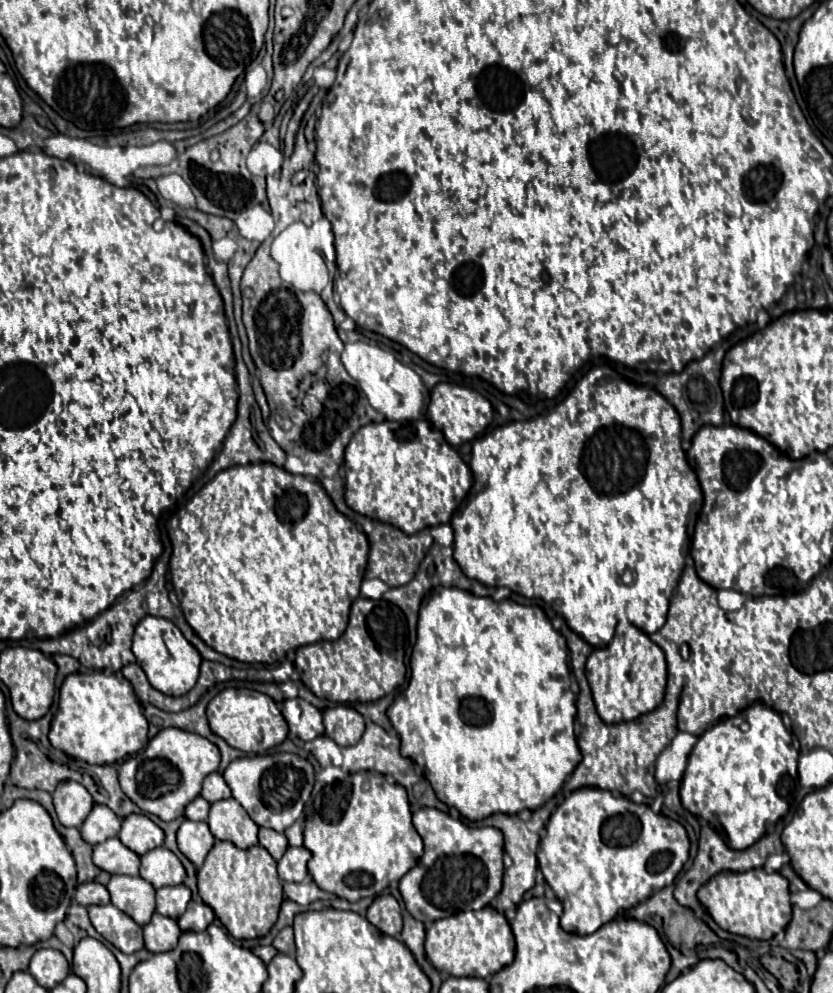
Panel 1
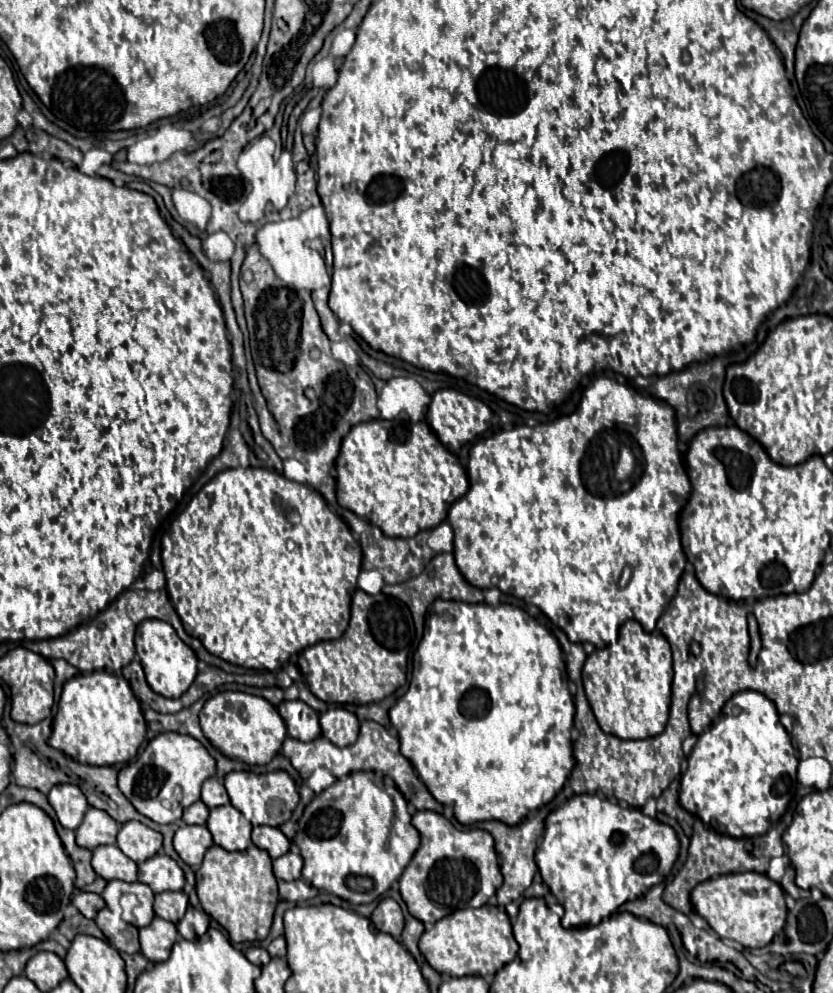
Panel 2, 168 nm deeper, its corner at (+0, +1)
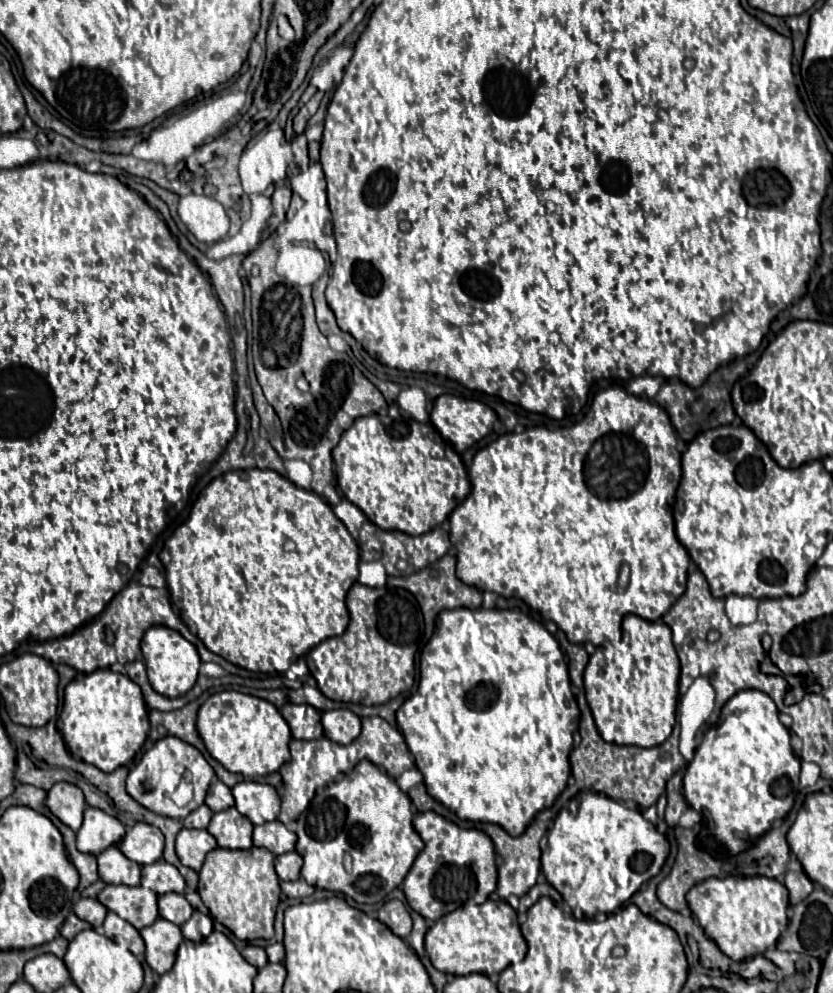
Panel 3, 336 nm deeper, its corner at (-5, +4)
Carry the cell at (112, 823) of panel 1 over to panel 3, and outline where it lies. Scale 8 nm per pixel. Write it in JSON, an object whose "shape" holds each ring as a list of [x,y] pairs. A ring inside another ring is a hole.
{"shape":[[[85,808],[83,814],[83,826],[77,832],[77,850],[83,854],[99,854],[109,846],[117,846],[121,842],[121,838],[125,836],[125,826],[101,812],[99,808]]]}

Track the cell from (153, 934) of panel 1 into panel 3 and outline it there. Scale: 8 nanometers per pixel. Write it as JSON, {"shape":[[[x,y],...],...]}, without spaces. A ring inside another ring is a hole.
{"shape":[[[157,918],[151,926],[143,928],[139,934],[147,946],[145,962],[159,976],[165,974],[175,964],[177,948],[183,942],[181,928],[175,924],[169,924],[163,918]]]}

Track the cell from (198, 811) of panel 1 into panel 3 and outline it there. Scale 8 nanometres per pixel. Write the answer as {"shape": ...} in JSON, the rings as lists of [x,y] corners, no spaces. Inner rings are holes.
{"shape":[[[203,804],[203,806],[199,806],[197,810],[193,810],[193,812],[183,820],[183,826],[185,826],[185,828],[197,828],[197,830],[203,830],[203,828],[207,828],[211,816],[213,816],[213,812]]]}

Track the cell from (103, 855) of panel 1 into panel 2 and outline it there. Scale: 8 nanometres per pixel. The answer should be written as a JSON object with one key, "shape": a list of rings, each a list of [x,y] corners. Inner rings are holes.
{"shape":[[[100,845],[92,853],[92,867],[106,881],[122,879],[130,883],[138,879],[136,863],[130,857],[126,857],[118,845]]]}

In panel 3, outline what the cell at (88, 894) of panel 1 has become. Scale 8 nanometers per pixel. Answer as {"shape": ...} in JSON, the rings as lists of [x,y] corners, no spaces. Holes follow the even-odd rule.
{"shape":[[[81,898],[73,910],[81,920],[89,922],[97,930],[103,926],[103,920],[107,914],[107,908],[97,898]]]}

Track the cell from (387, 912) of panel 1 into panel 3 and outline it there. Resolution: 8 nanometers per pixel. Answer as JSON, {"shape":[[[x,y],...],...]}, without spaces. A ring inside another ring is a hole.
{"shape":[[[387,900],[379,908],[377,918],[399,938],[407,938],[411,932],[411,916],[401,900]]]}

